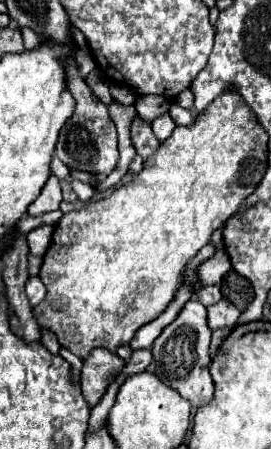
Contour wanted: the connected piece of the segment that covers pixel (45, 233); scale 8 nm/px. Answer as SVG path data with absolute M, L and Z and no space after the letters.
M41 225L29 232L26 236L30 253L33 256L43 256L47 252L51 244L51 234L54 232L54 227L50 225Z

